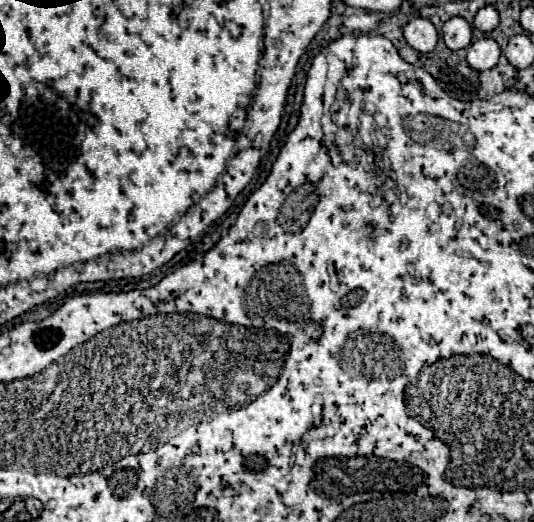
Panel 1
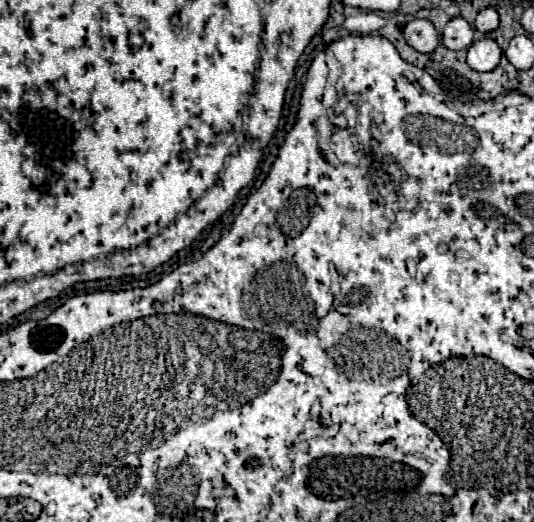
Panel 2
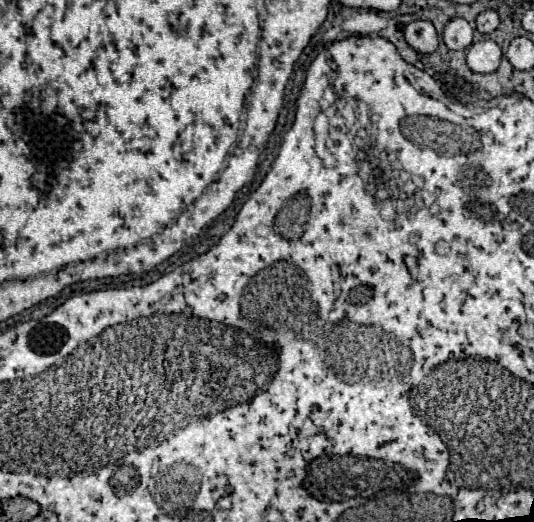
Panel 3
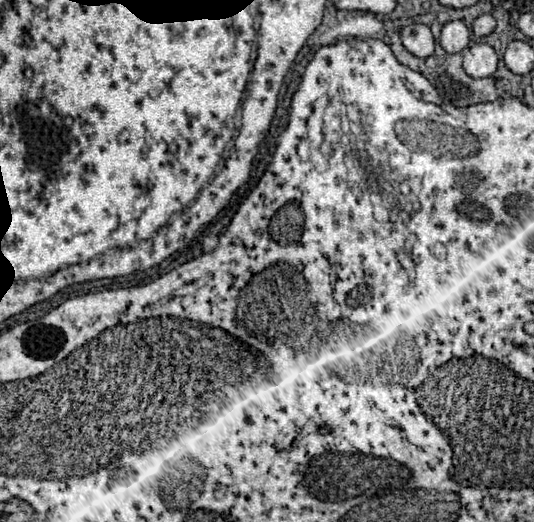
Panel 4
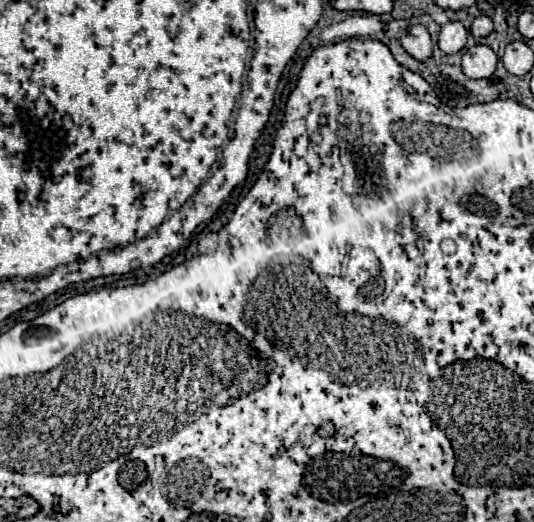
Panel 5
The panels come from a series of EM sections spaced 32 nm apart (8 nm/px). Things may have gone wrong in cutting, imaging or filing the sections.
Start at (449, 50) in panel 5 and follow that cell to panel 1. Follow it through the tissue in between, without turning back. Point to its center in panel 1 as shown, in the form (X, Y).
(457, 33)

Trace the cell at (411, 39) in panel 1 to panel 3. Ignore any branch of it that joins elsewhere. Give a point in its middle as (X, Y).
(421, 35)

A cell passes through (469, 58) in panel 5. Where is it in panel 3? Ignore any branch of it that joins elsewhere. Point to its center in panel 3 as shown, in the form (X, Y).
(484, 58)

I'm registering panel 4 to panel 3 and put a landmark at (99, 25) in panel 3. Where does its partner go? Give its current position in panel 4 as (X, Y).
(95, 27)

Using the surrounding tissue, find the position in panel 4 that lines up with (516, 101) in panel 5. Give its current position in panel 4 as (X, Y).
(518, 101)

